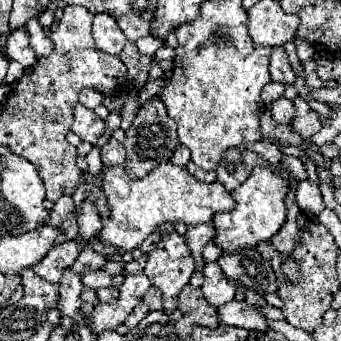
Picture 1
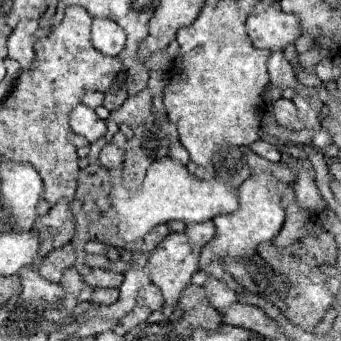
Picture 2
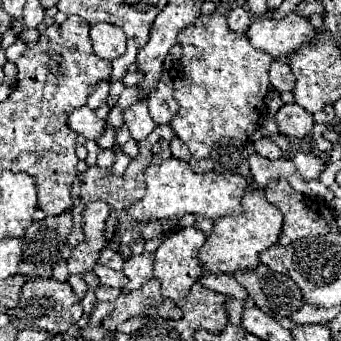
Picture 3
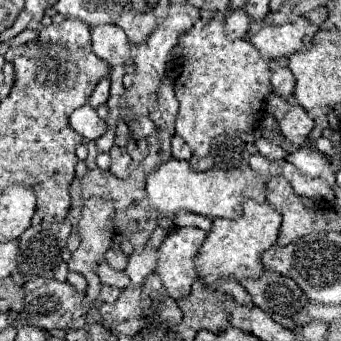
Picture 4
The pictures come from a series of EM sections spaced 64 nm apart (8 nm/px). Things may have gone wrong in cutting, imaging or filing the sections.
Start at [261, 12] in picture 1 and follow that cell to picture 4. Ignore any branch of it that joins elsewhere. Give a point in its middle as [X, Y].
[273, 41]

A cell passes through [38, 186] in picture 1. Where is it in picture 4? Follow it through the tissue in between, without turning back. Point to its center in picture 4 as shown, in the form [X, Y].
[12, 212]

